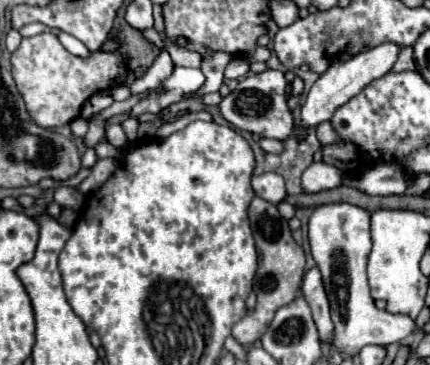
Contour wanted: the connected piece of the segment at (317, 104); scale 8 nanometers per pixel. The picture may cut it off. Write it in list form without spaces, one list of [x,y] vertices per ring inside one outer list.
[[[384,42],[376,48],[370,48],[366,52],[360,52],[356,58],[350,60],[340,60],[340,58],[332,58],[332,62],[328,64],[326,72],[320,74],[320,78],[314,82],[312,90],[306,96],[306,102],[302,106],[302,126],[318,126],[324,120],[330,120],[332,114],[336,112],[336,108],[344,106],[352,96],[360,94],[370,82],[386,76],[388,72],[392,72],[400,52],[404,50],[402,44],[396,42]]]

